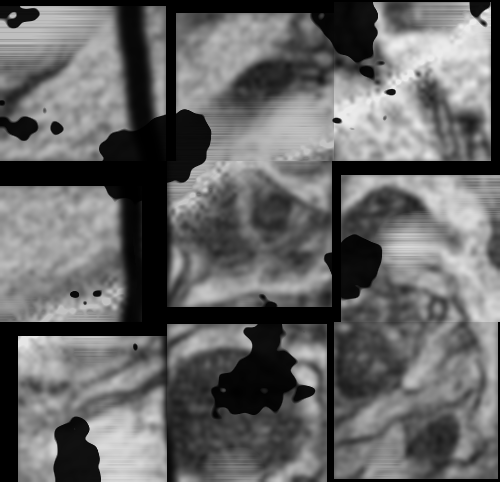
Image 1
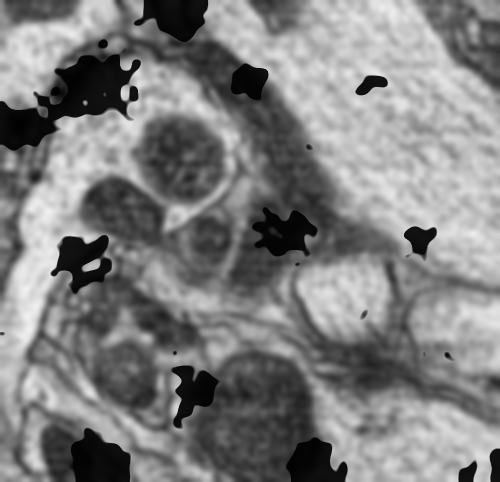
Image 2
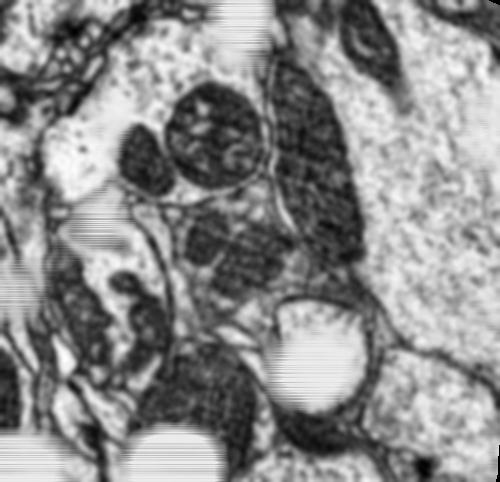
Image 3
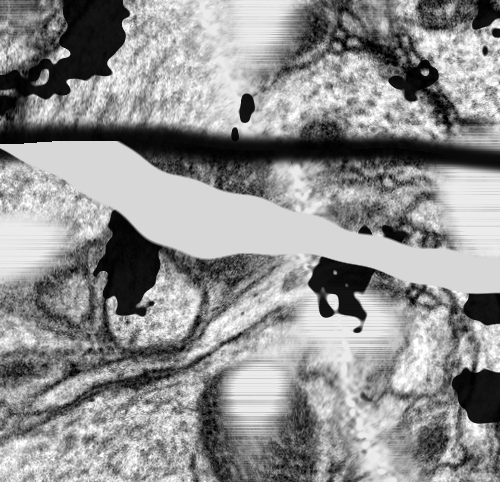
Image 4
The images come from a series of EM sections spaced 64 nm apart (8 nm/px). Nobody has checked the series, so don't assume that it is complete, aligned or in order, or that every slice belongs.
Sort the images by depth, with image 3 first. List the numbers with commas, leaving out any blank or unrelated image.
3, 2, 1, 4

